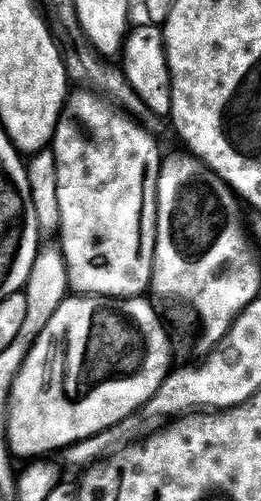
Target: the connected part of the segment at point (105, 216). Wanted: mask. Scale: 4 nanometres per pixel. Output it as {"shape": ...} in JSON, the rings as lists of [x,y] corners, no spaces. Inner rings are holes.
{"shape":[[[74,90],[70,94],[69,102],[65,104],[65,111],[57,122],[56,133],[53,134],[51,149],[56,153],[57,164],[61,170],[59,243],[69,265],[70,288],[78,296],[135,299],[150,290],[159,233],[157,186],[163,162],[163,154],[161,155],[153,138],[140,123],[124,113],[118,113],[100,95],[93,95],[90,91]],[[145,215],[149,218],[149,236],[145,243],[141,243],[141,222]]]}

